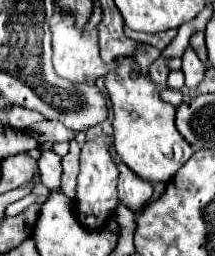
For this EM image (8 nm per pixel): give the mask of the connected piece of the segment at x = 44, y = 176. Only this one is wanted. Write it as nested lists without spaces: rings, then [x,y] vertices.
[[[43,151],[39,159],[39,171],[43,185],[51,189],[61,189],[61,157],[53,151]]]

